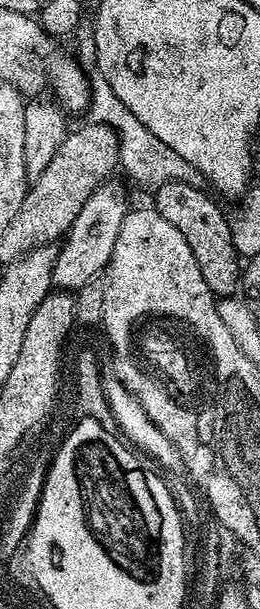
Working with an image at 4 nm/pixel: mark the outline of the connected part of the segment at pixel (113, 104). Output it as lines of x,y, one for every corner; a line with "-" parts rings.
85,35
79,41
76,60
80,67
89,74
91,97
88,99
87,120
114,128
120,138
120,167
122,171
124,169
138,186
148,189
150,193
171,182
188,184
199,191
208,191
211,188
211,183
204,173
199,172
194,168
194,165
183,160
170,146
163,144
158,137
150,132
150,129
147,129
146,125
142,125
142,121
134,117
134,113
130,112
130,109
126,109
126,105
119,100
118,93
115,93
100,71
96,70
97,45
91,37

